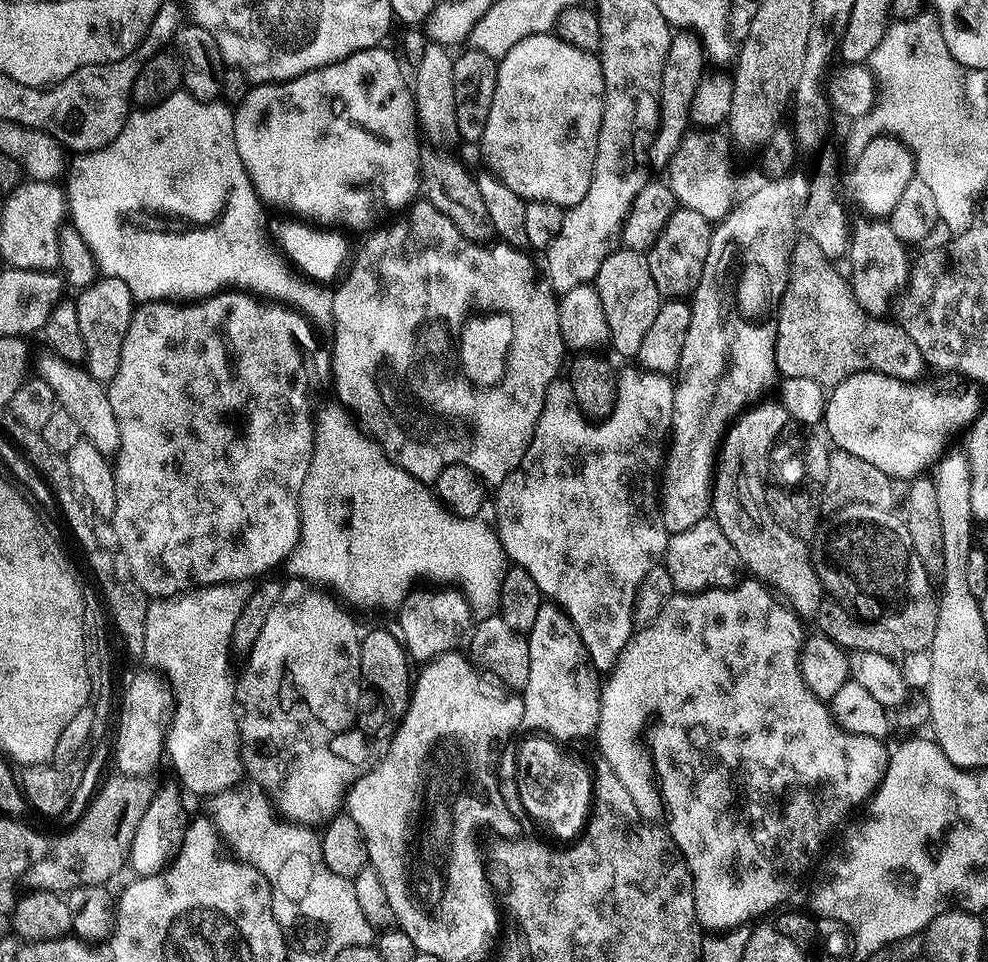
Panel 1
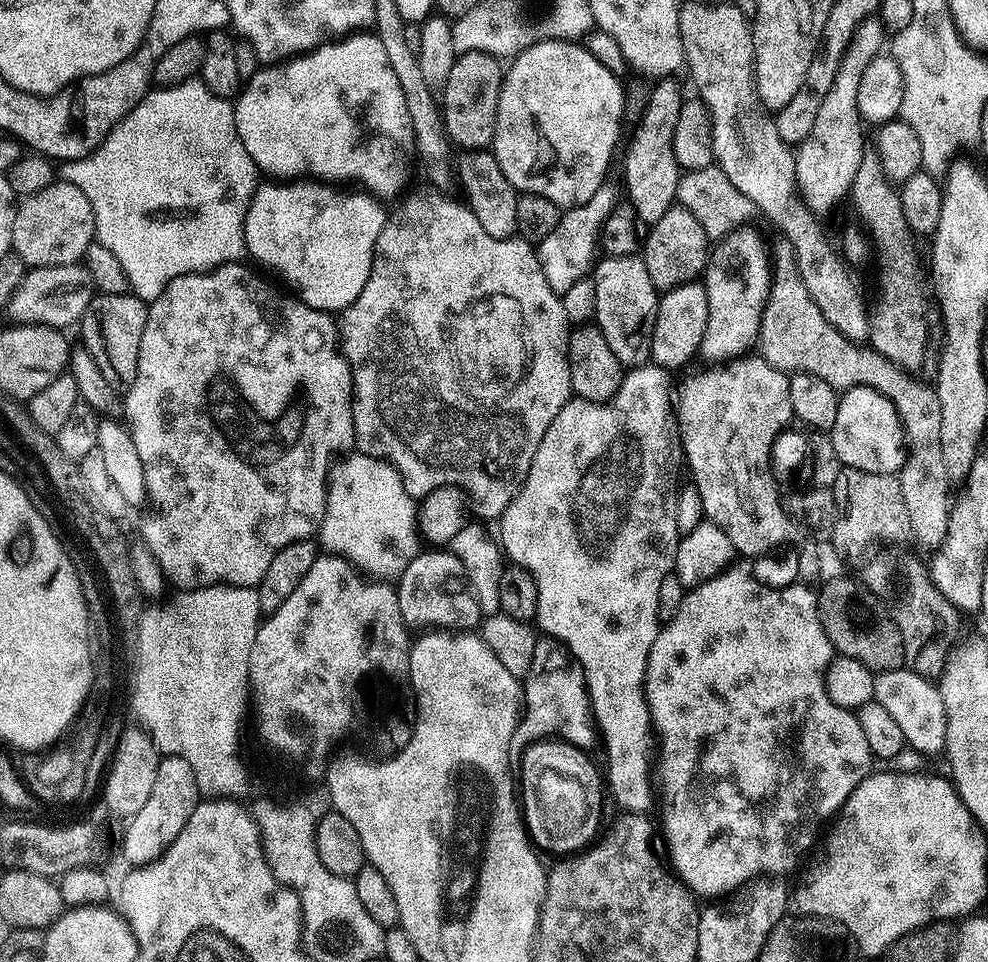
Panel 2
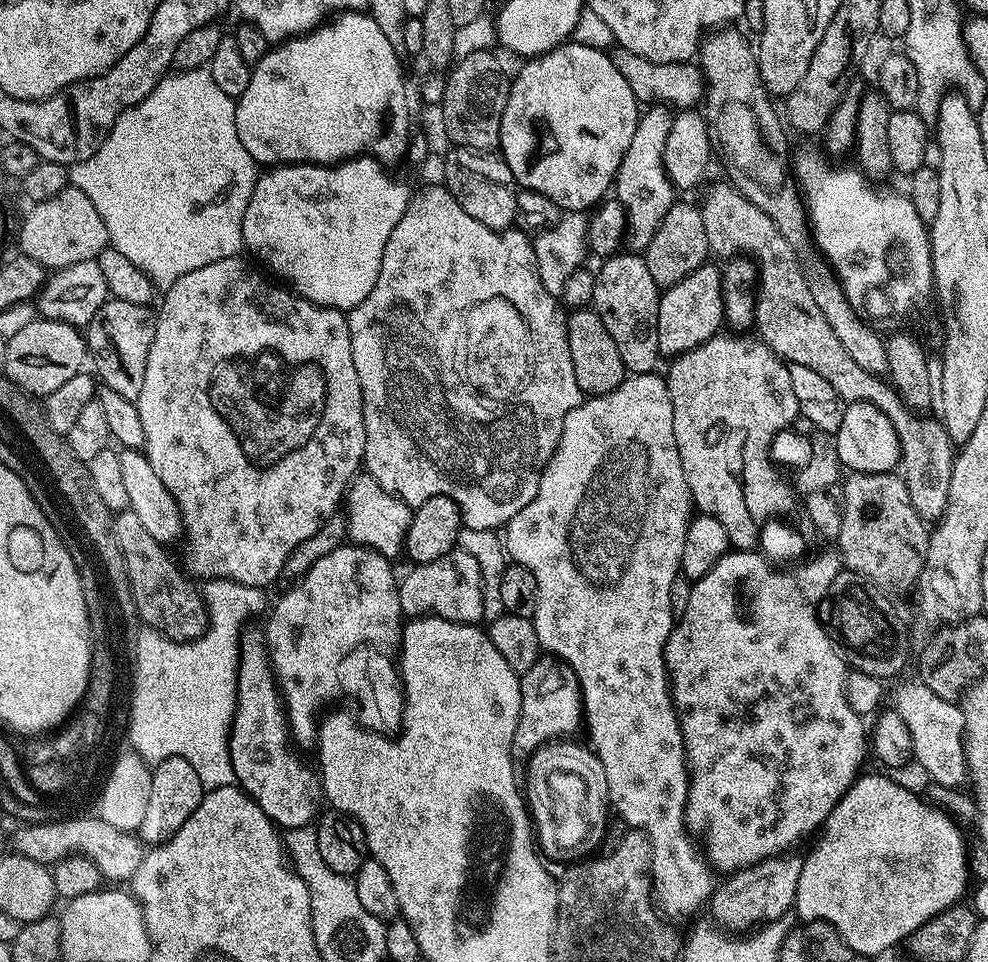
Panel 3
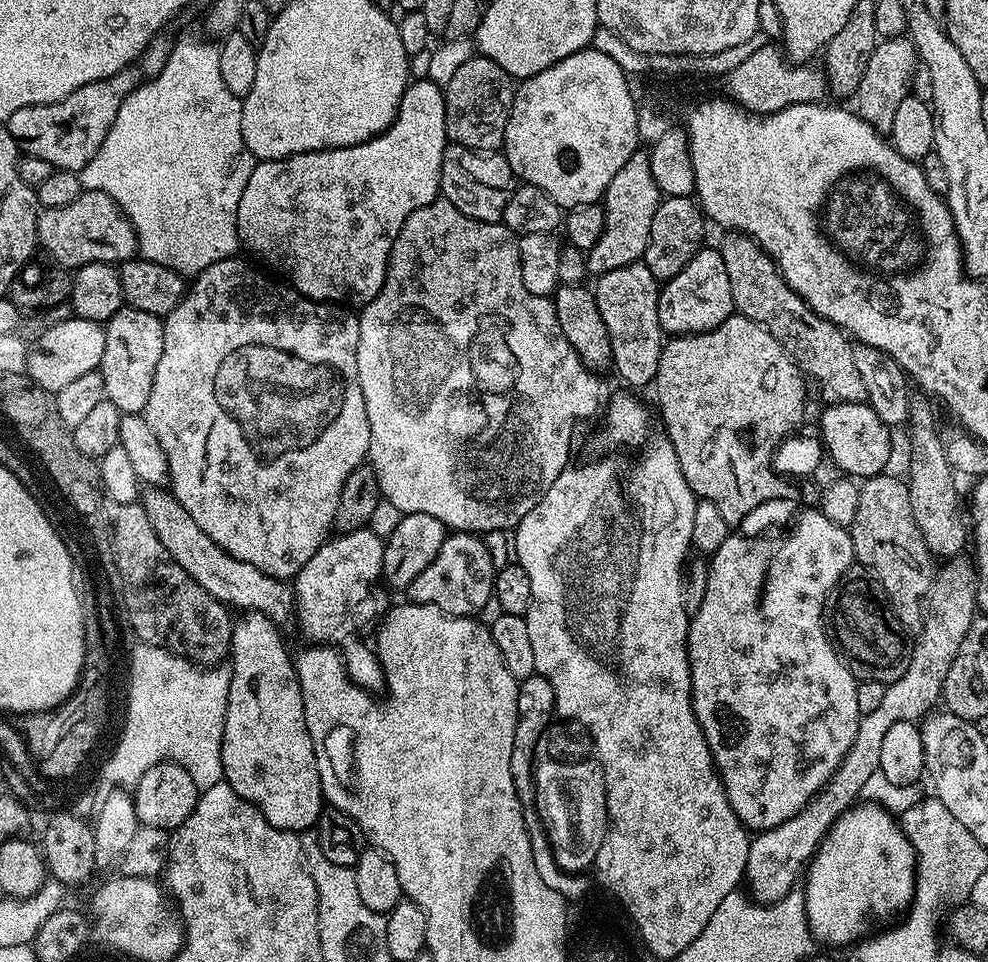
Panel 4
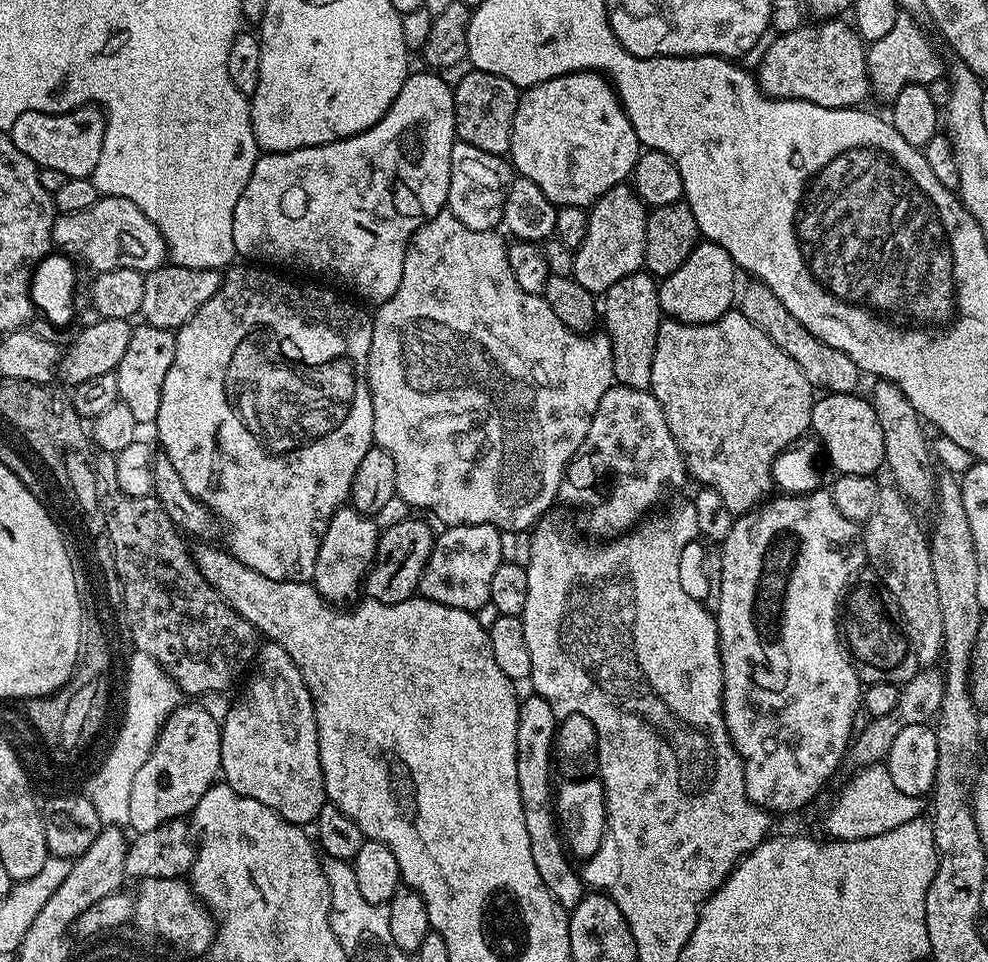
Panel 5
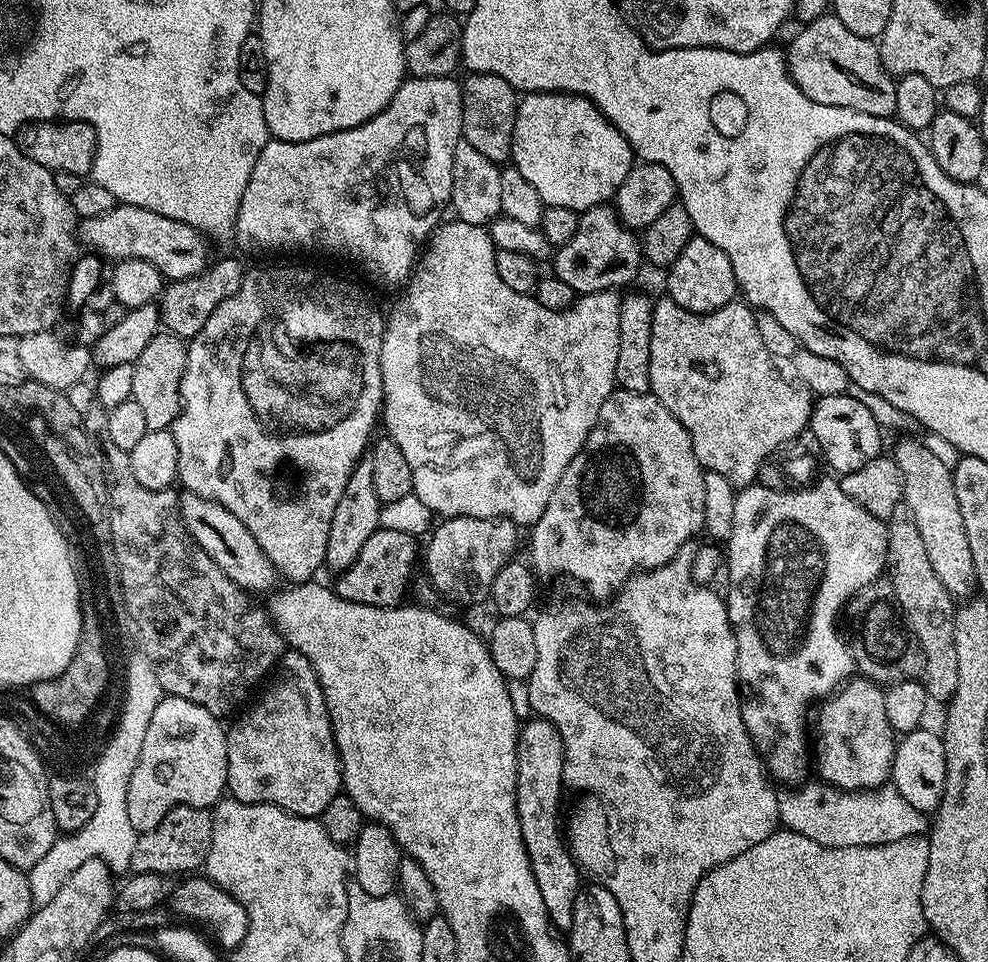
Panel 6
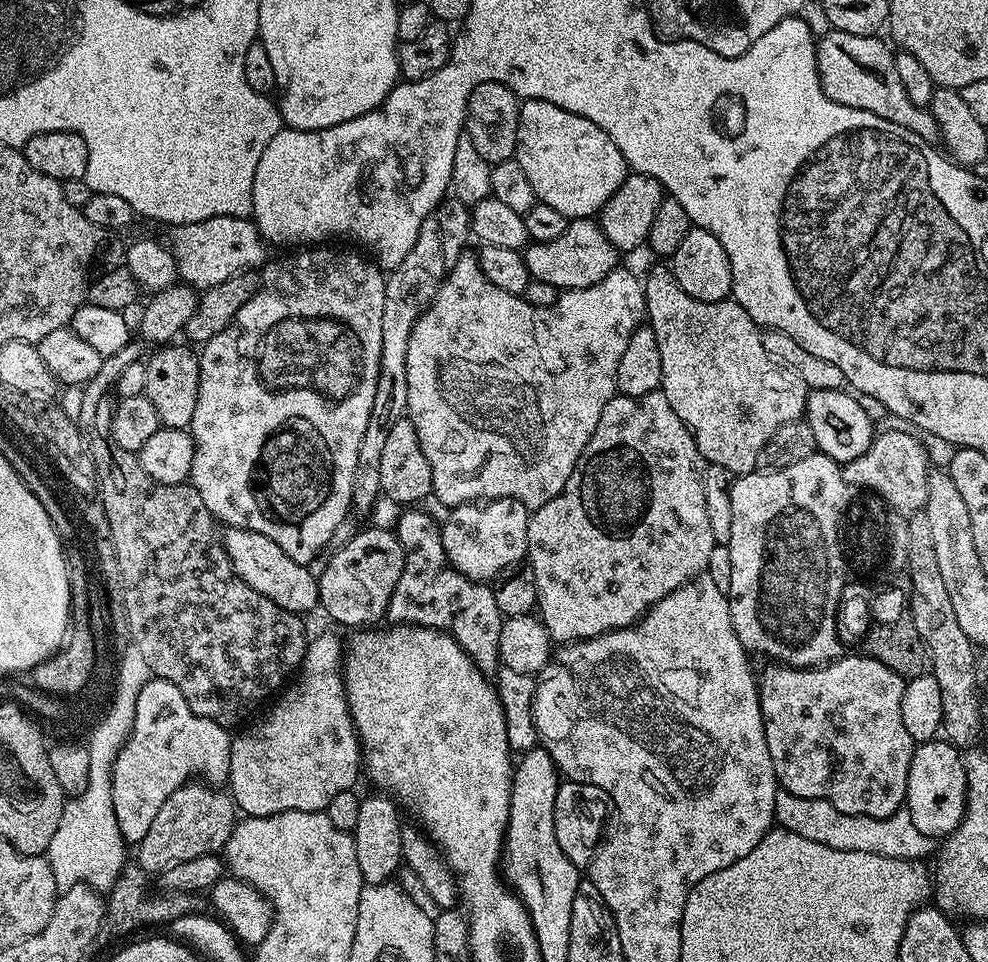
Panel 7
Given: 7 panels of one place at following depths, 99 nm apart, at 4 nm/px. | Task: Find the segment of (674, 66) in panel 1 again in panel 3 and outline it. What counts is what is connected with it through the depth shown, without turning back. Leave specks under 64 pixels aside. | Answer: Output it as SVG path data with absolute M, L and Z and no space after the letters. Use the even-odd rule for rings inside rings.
M653 103L645 107L640 113L634 138L630 138L630 150L626 150L616 171L614 196L624 208L627 243L632 243L636 250L648 247L662 218L666 218L666 210L670 210L674 202L674 189L664 169L666 137L670 134L673 115L673 109L663 103Z

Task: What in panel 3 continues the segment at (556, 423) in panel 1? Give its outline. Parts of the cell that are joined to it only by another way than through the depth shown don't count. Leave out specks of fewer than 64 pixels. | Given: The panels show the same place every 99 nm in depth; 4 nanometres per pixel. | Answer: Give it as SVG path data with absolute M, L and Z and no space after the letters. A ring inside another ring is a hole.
M637 372L625 375L624 381L610 394L581 399L579 406L570 410L570 414L566 414L560 441L540 473L538 494L534 494L529 504L522 506L522 510L514 514L514 518L506 526L508 536L503 537L507 555L515 563L526 566L526 570L534 574L534 582L538 582L538 602L530 619L538 634L541 649L565 660L574 670L580 683L582 716L586 721L586 728L588 724L588 736L592 739L590 748L605 767L609 805L614 809L615 815L617 812L628 823L629 829L648 833L648 840L652 843L654 896L659 907L669 917L688 916L691 912L698 911L703 904L705 907L711 901L714 891L713 869L702 859L701 853L700 856L696 853L684 823L684 803L688 800L689 781L684 735L680 732L680 717L672 702L670 680L664 666L664 647L674 627L674 617L670 610L670 586L674 586L674 578L681 575L682 542L686 542L686 530L690 519L688 508L690 509L688 483L682 470L682 458L678 458L678 442L674 438L674 406L667 379L656 372Z

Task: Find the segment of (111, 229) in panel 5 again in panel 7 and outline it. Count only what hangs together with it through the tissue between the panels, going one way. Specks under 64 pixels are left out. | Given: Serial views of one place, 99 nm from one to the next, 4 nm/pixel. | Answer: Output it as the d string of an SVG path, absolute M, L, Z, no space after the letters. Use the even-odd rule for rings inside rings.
M242 216L206 218L202 222L177 227L173 232L176 233L170 239L170 247L176 260L176 270L179 279L190 288L213 288L218 286L218 282L259 269L264 260L266 242L251 219Z

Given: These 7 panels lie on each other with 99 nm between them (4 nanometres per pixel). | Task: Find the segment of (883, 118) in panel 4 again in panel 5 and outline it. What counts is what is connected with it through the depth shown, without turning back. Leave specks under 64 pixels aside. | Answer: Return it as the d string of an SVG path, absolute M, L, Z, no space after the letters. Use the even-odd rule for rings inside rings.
M900 14L894 23L893 30L882 38L871 41L867 45L868 77L872 83L872 92L880 95L884 102L891 102L898 90L906 90L911 84L932 84L941 79L946 72L944 60L932 40L920 29L920 24L908 14Z

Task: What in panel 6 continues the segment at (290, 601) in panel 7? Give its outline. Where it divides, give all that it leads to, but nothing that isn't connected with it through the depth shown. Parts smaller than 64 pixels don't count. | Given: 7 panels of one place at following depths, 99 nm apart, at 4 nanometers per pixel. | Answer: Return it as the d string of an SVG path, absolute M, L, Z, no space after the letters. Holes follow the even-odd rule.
M181 491L179 497L180 517L186 530L194 538L194 542L198 542L198 546L202 546L202 550L206 550L206 554L210 554L214 562L218 562L218 566L238 587L249 594L268 594L277 587L278 573L274 562L266 558L262 546L258 546L254 534L246 530L242 518L234 518L234 514L226 510L226 506L193 492Z

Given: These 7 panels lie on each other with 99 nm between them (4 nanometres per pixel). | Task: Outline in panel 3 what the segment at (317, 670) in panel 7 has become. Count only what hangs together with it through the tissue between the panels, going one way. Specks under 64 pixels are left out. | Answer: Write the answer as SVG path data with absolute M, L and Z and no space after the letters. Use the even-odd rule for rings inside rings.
M249 627L247 631L243 633L240 643L240 665L238 666L238 682L236 683L236 713L232 719L232 732L228 735L228 749L230 750L230 762L234 766L234 774L236 775L236 784L243 788L245 792L248 793L256 805L261 808L268 815L268 819L272 821L273 824L279 826L281 829L287 830L290 828L307 828L317 819L318 811L316 812L316 807L319 806L320 800L322 804L322 785L318 779L317 773L312 772L295 756L294 753L288 749L288 744L290 745L290 733L288 730L288 722L286 719L286 713L284 711L284 706L282 703L282 697L280 694L280 689L276 682L275 673L272 671L272 662L268 658L268 646L266 643L266 636L263 631L260 632L256 628Z

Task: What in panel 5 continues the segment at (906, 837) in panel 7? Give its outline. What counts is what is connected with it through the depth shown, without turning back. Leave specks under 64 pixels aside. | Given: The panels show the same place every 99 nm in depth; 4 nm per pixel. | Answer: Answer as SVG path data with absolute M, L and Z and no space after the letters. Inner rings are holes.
M873 764L862 769L840 792L825 818L824 826L831 839L856 841L884 834L905 822L923 815L928 808L925 797L904 794L898 790L887 765Z

